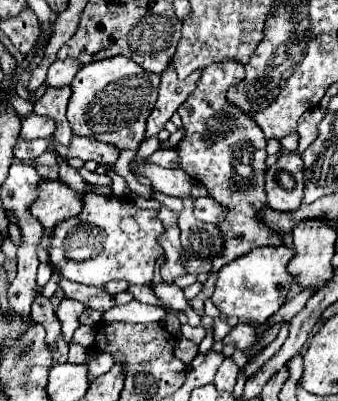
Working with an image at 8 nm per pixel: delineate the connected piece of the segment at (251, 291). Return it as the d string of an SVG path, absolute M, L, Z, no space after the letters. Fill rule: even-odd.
M285 244L261 246L225 264L219 270L215 292L211 296L213 304L227 318L235 316L239 322L245 322L245 324L263 324L285 302L285 296L293 282L293 276L289 276L287 272L287 262L291 260L291 256L293 256L293 250Z

